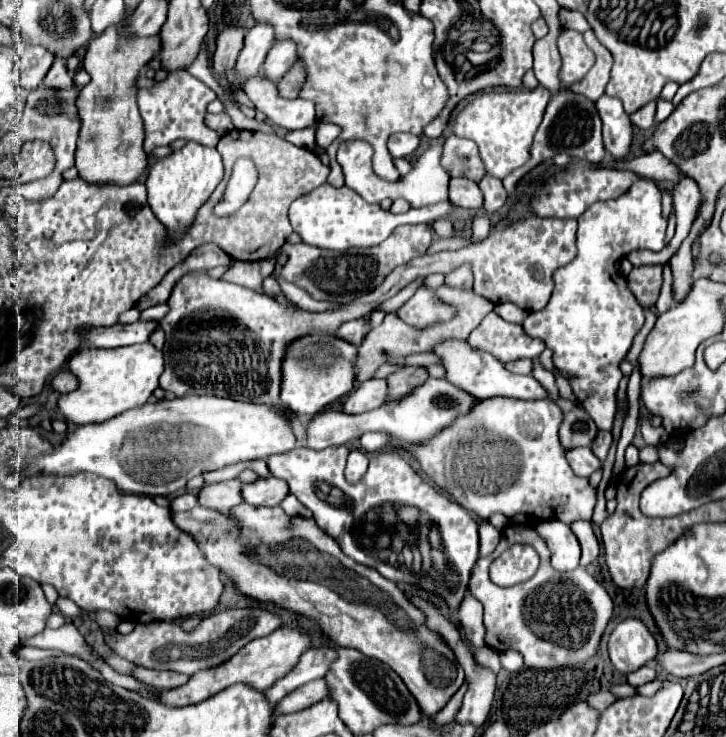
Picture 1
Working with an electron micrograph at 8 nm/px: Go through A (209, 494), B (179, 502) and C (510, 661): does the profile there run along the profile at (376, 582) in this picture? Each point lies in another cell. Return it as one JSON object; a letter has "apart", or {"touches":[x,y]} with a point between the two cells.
{"A":{"touches":[221,512]},"B":{"touches":[184,511]},"C":"apart"}

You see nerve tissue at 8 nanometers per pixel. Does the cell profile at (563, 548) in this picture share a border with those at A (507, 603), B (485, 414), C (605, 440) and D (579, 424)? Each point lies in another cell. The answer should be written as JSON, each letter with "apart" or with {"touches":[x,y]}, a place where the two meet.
{"A":{"touches":[548,550]},"B":{"touches":[554,519]},"C":"apart","D":"apart"}

